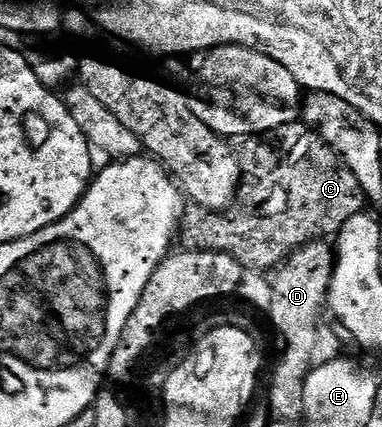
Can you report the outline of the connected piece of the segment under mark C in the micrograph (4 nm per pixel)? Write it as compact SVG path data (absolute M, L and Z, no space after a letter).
M321 135L317 139L300 139L292 155L296 159L276 171L276 175L288 175L288 179L284 183L276 179L276 187L268 191L272 199L268 199L268 207L264 207L264 215L256 223L244 223L236 214L205 211L198 206L193 206L192 211L185 210L178 228L183 250L224 251L249 272L271 272L299 247L339 235L350 217L365 210L364 190L358 185L358 177L350 173L338 152Z

